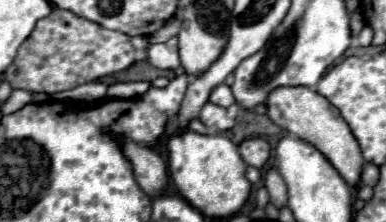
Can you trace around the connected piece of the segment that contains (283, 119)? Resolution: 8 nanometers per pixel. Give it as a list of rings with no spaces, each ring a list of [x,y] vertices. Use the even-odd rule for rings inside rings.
[[[283,86],[275,88],[267,94],[265,100],[267,116],[285,132],[295,134],[297,138],[303,138],[311,142],[315,148],[319,148],[327,160],[335,166],[335,170],[345,178],[347,184],[357,186],[361,178],[361,166],[363,166],[363,156],[361,148],[349,128],[349,124],[343,120],[339,110],[321,94],[317,94],[311,88],[305,86]]]

